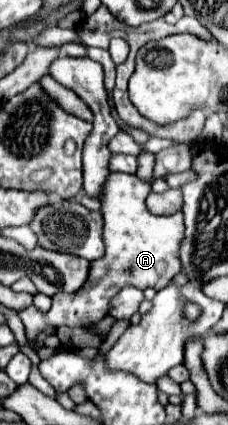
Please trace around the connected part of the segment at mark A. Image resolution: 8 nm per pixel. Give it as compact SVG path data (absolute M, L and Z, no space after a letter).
M111 173L101 201L101 213L105 219L105 257L91 263L89 279L79 291L55 295L47 315L41 315L33 305L25 311L19 311L29 341L33 341L47 327L85 327L87 323L95 323L107 315L109 299L117 295L121 287L135 285L137 289L153 287L159 291L175 273L181 271L179 239L183 237L183 213L179 211L169 217L153 215L144 199L152 190L151 184L141 181L137 175Z

